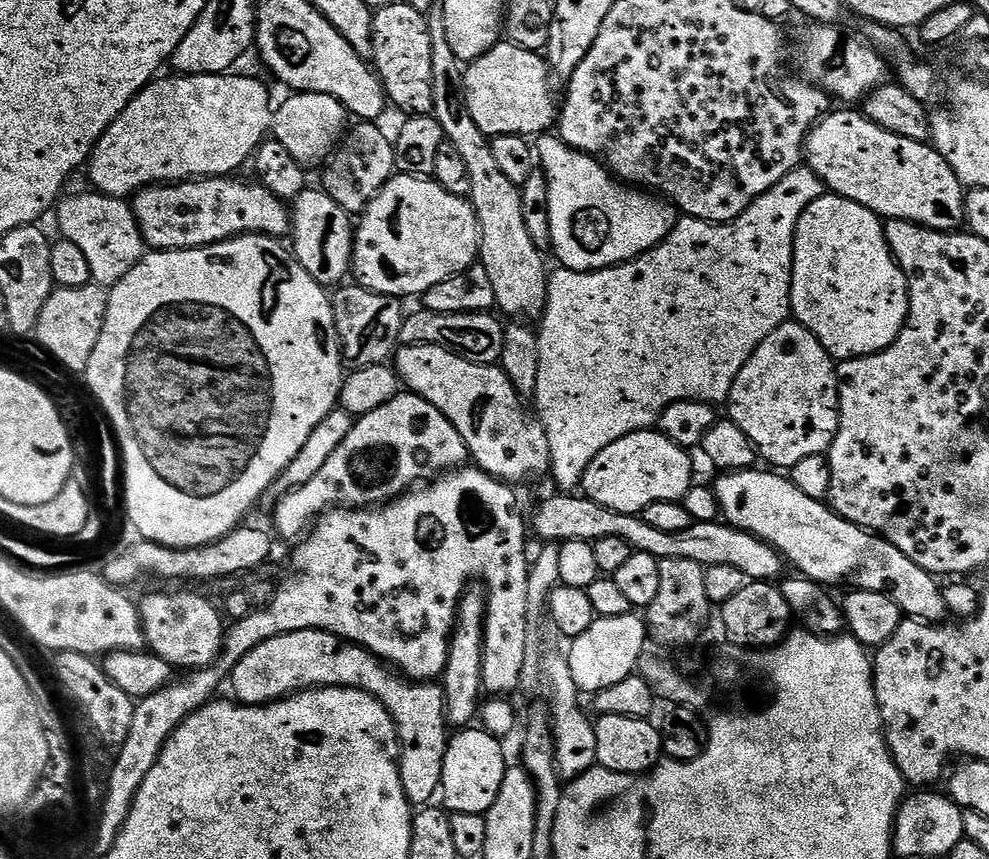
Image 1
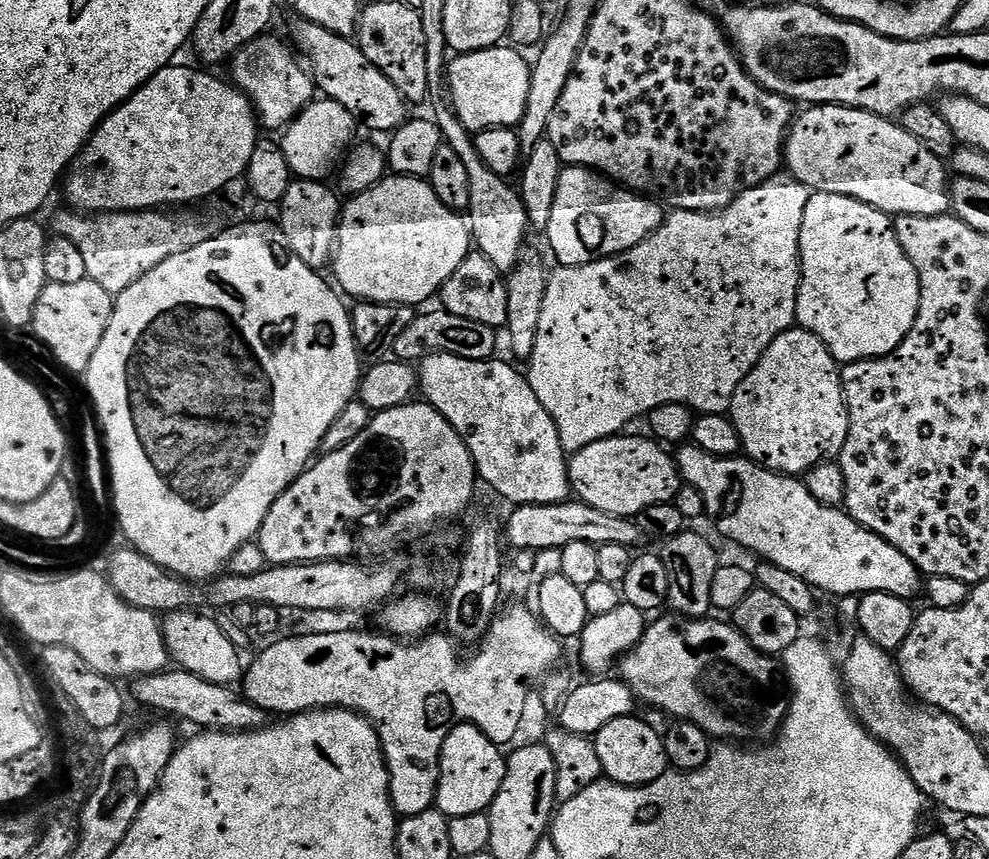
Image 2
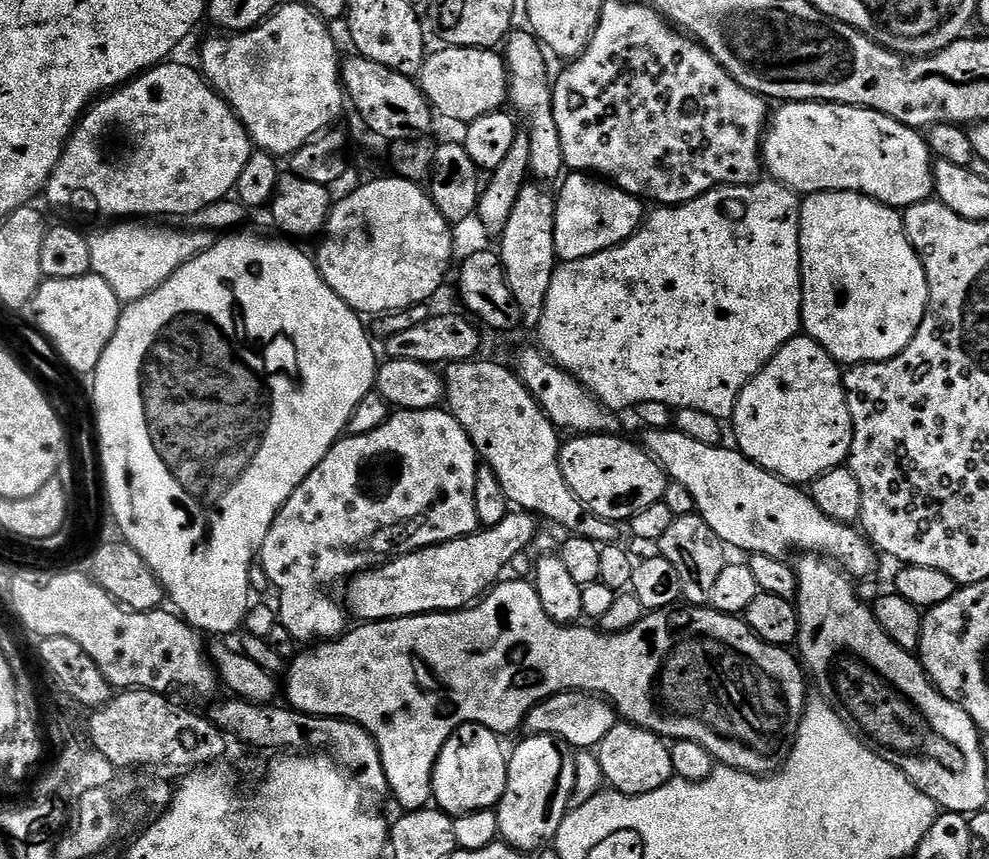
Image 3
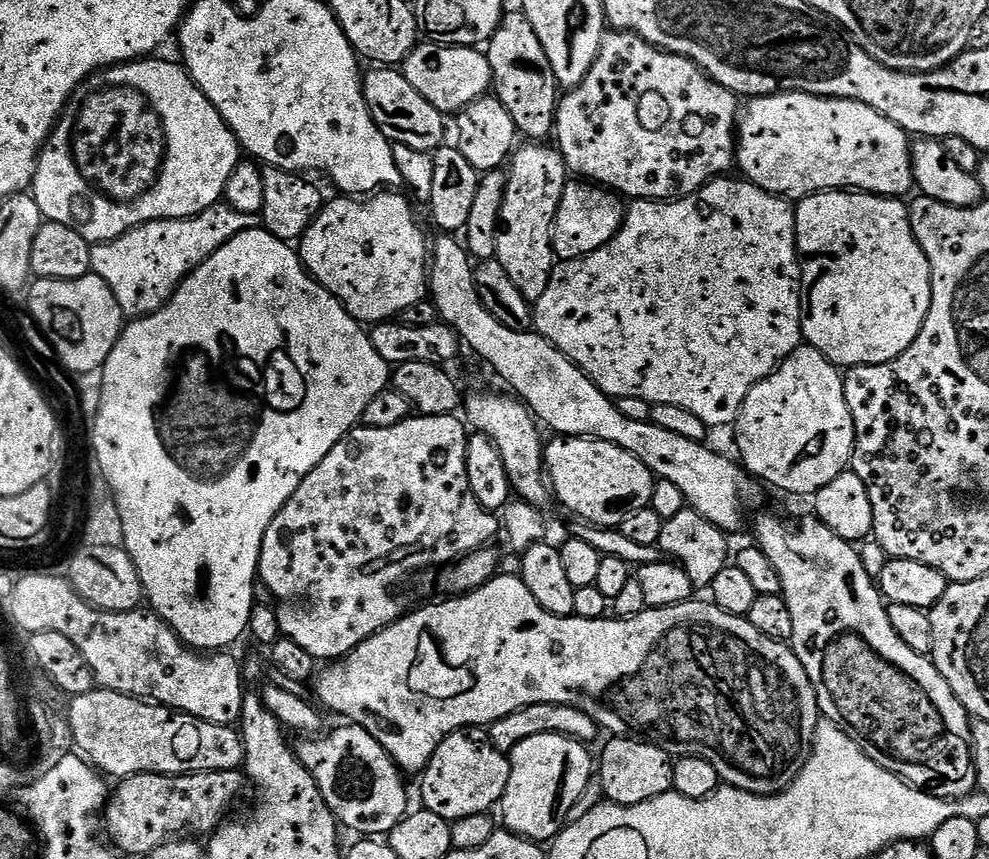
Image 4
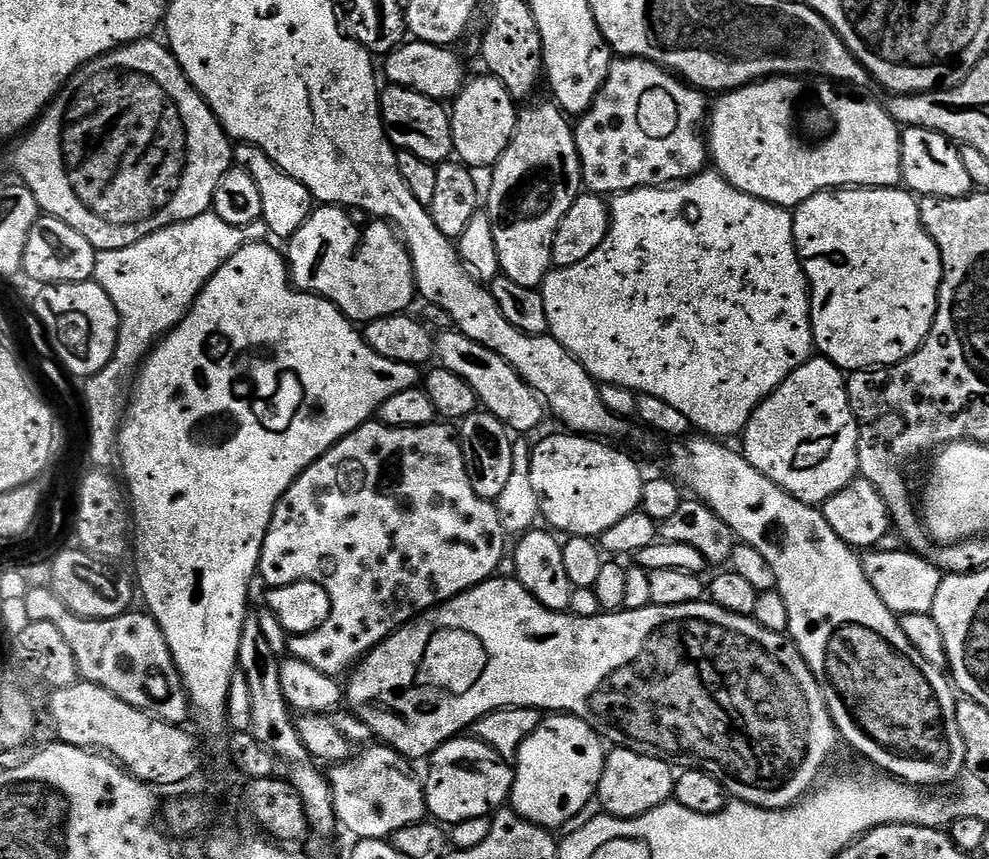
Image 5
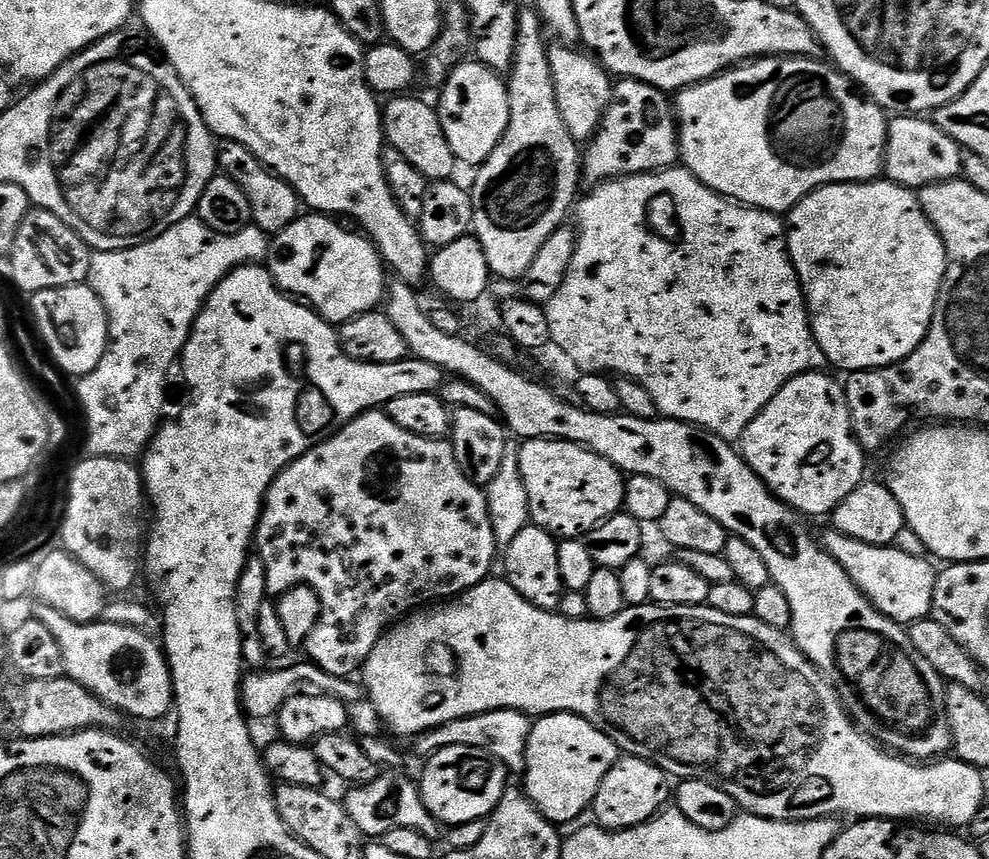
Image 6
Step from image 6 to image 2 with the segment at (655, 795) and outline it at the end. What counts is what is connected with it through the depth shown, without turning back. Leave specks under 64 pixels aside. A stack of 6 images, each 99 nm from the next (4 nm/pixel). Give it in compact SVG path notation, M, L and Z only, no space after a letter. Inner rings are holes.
M633 714L626 718L614 718L614 722L606 722L606 726L602 726L594 737L603 775L615 784L625 784L627 788L653 784L670 768L663 735L638 717Z

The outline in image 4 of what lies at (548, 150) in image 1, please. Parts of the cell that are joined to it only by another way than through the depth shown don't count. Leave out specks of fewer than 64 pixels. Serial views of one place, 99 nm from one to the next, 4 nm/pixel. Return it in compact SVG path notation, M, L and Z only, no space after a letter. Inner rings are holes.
M570 182L552 223L552 251L561 261L578 260L606 246L624 225L626 204L617 193L592 182Z

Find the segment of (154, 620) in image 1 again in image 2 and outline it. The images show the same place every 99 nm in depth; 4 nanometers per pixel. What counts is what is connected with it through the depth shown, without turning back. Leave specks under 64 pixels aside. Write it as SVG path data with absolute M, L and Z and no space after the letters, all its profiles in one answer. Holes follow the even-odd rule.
M199 611L169 612L163 617L164 641L168 647L171 663L177 669L194 674L206 682L232 686L241 679L240 652L236 644L220 629L216 620L200 616Z

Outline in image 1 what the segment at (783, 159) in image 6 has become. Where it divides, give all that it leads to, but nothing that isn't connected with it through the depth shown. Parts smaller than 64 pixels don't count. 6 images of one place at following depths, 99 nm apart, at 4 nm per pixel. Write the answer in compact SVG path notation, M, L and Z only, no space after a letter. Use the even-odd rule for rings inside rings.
M829 111L808 135L806 164L829 193L866 206L890 220L909 220L936 232L954 232L965 227L966 189L954 170L931 143L910 142L882 130L859 111Z

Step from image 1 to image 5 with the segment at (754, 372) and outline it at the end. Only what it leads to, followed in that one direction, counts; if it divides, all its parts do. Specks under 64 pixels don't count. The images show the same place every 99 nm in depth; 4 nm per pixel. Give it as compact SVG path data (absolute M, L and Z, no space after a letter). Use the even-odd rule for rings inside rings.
M823 358L807 360L798 370L794 370L782 383L756 407L742 433L744 456L766 478L770 478L782 490L792 493L803 504L822 506L838 490L842 490L851 480L857 479L858 442L860 431L848 405L848 385L841 369Z

